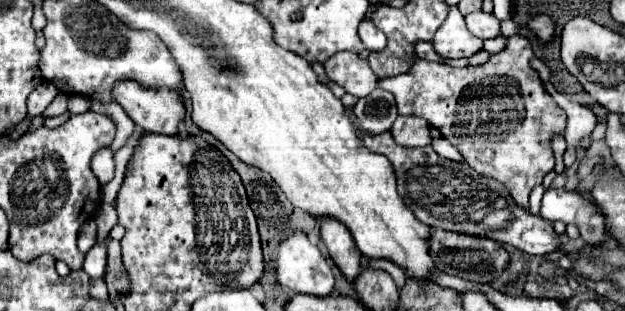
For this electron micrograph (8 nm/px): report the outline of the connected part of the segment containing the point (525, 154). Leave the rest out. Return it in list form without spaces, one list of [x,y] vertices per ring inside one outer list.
[[[510,36],[506,38],[506,48],[498,54],[492,54],[490,60],[482,66],[466,66],[466,68],[452,68],[442,66],[440,62],[426,62],[416,60],[408,72],[384,78],[378,82],[380,88],[394,94],[398,104],[398,114],[412,114],[426,118],[440,134],[450,140],[452,146],[460,150],[464,160],[482,176],[494,178],[502,182],[514,202],[522,208],[528,208],[528,194],[536,184],[542,184],[544,176],[554,168],[554,154],[550,148],[550,138],[554,132],[564,132],[566,114],[564,110],[552,100],[552,96],[542,86],[538,72],[530,66],[534,58],[534,50],[524,36]]]

